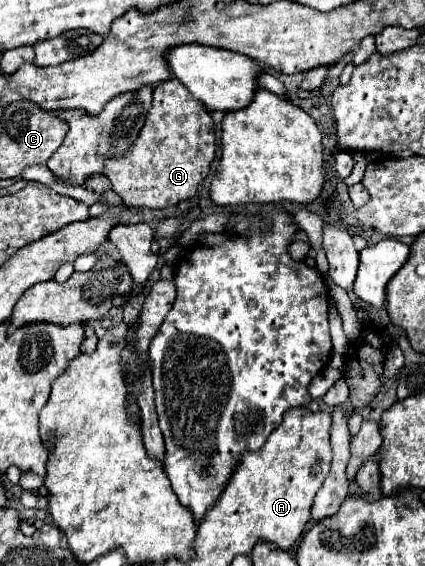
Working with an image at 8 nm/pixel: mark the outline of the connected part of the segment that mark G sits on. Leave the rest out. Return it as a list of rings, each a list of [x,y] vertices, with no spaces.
[[[173,78],[155,86],[153,106],[135,146],[123,158],[105,162],[105,176],[113,190],[123,196],[125,206],[167,208],[195,196],[199,184],[209,174],[213,158],[215,122],[205,106]]]

